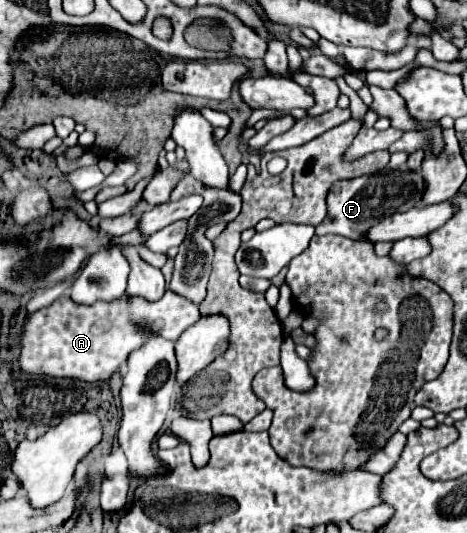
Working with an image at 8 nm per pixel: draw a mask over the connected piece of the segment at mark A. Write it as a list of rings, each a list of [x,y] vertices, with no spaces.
[[[166,291],[164,297],[154,303],[142,297],[128,299],[124,295],[122,299],[110,303],[98,301],[94,305],[78,305],[68,297],[60,297],[26,321],[20,369],[26,375],[68,377],[88,383],[108,381],[120,371],[120,365],[126,363],[128,355],[142,345],[138,323],[148,323],[160,337],[176,341],[200,317],[198,307],[174,291]]]

